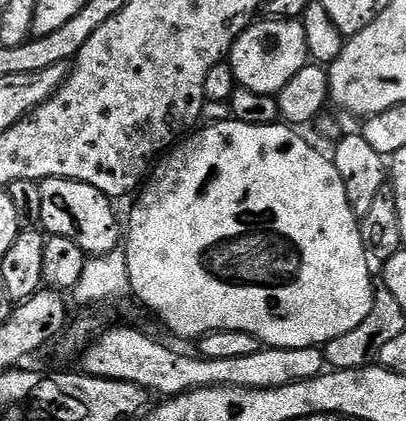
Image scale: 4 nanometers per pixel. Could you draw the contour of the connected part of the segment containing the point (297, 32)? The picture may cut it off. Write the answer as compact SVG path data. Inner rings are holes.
M266 20L267 22L256 21L254 24L247 27L243 31L243 35L231 45L231 52L229 55L229 65L231 70L235 74L235 81L239 86L249 88L253 92L261 92L262 94L273 94L278 95L281 88L285 88L285 84L289 84L289 80L293 80L293 76L297 76L297 72L301 72L303 66L308 65L309 55L307 52L307 41L305 40L305 28L303 27L302 21L299 20Z

